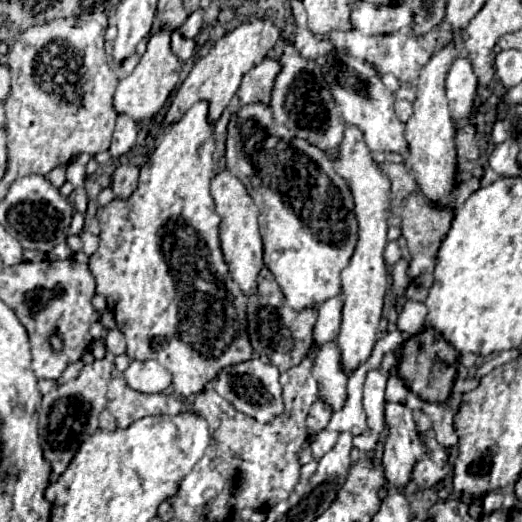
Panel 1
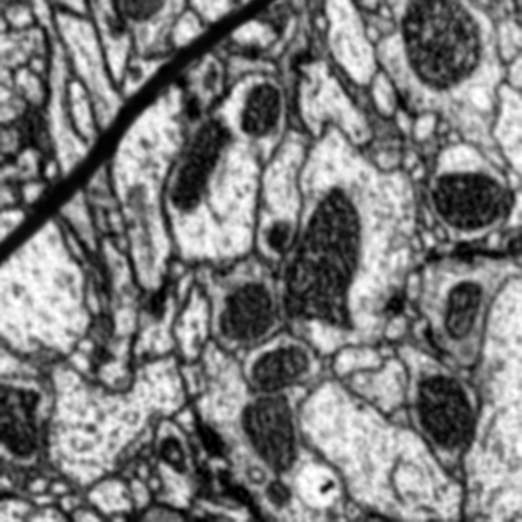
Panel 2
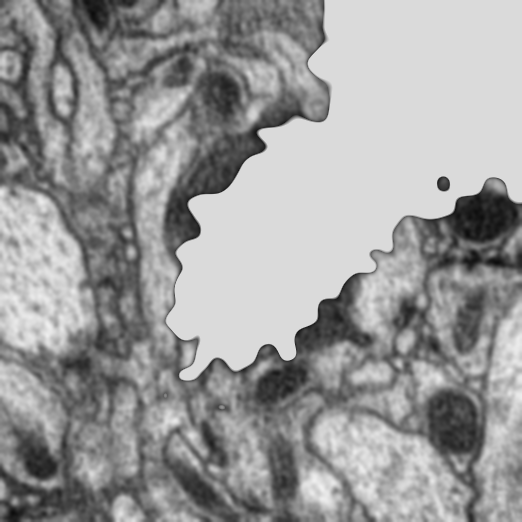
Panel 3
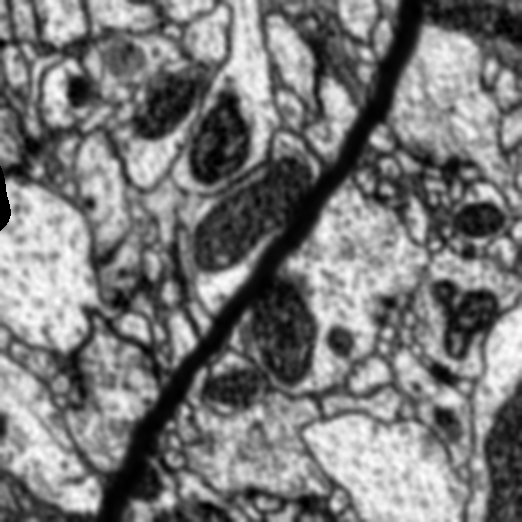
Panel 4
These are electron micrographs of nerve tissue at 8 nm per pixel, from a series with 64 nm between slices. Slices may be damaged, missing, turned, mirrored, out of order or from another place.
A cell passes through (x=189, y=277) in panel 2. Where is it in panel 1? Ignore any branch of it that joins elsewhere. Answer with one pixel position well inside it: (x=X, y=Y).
(x=329, y=314)

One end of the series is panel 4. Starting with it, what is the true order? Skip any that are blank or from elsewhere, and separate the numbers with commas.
4, 1, 3, 2

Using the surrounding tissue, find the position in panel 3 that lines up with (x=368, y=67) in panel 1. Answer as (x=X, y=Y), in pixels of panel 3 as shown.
(x=153, y=67)

